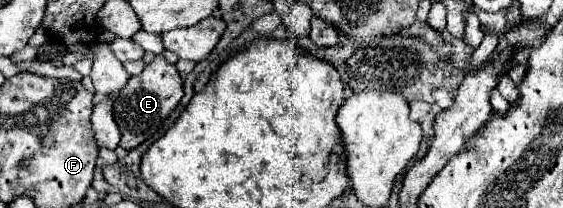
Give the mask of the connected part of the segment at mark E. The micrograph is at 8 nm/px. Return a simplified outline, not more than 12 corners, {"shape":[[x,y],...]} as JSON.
{"shape":[[160,55],[114,99],[120,147],[152,137],[184,95]]}

